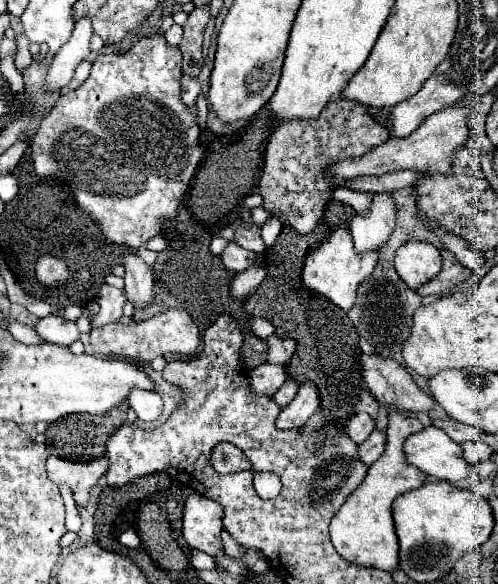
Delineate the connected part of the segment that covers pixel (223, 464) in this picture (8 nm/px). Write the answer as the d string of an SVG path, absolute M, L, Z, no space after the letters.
M228 441L218 443L218 445L212 449L210 463L212 463L214 471L220 473L220 475L250 469L250 461L246 459L246 455L244 455L236 445L232 445L232 443L228 443Z

